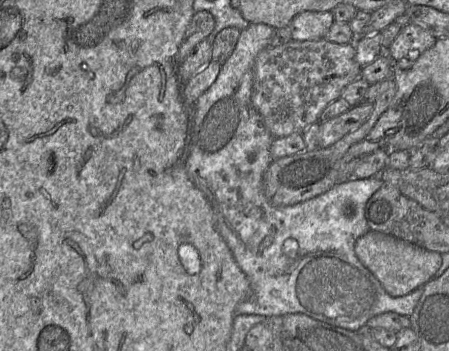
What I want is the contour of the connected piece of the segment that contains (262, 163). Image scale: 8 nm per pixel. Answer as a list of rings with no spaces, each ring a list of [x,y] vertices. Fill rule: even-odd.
[[[249,24],[240,31],[230,57],[221,65],[214,83],[192,106],[192,127],[186,170],[190,180],[200,189],[215,215],[216,229],[231,250],[237,264],[250,282],[250,294],[235,309],[235,316],[243,314],[266,317],[303,313],[330,325],[357,331],[367,328],[367,321],[384,312],[409,317],[420,299],[423,288],[410,293],[390,296],[374,274],[355,254],[357,239],[370,231],[365,217],[366,203],[382,186],[378,175],[335,184],[323,194],[290,206],[274,206],[264,193],[263,176],[273,157],[270,152],[274,137],[253,106],[251,96],[256,57],[270,45],[276,29],[263,24]]]

